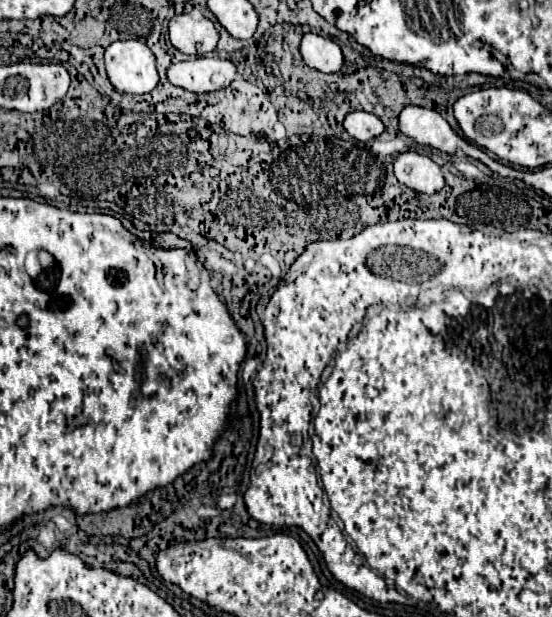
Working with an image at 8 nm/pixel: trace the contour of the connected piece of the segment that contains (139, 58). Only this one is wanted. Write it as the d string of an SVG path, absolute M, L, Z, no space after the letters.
M119 40L105 48L105 70L117 92L147 94L157 82L153 52L139 40Z

